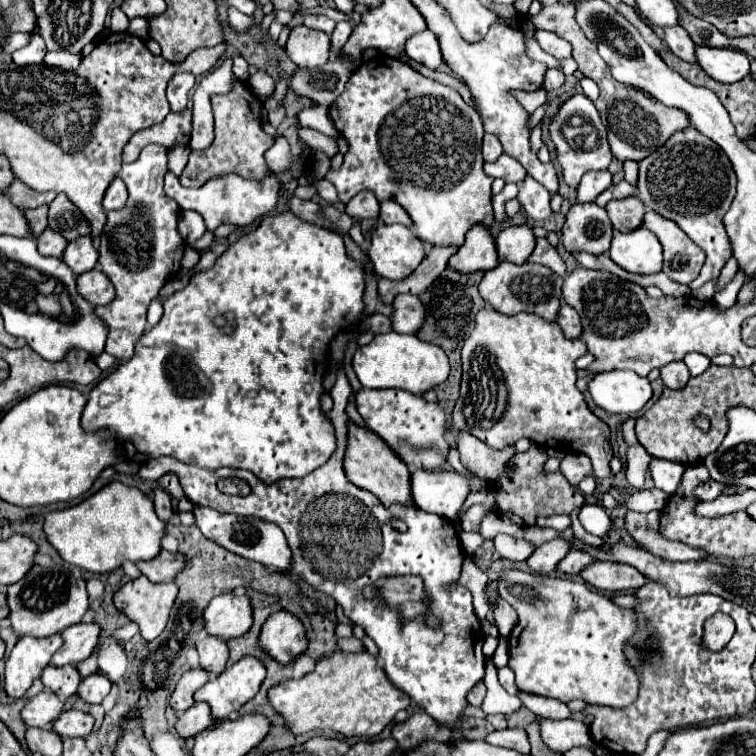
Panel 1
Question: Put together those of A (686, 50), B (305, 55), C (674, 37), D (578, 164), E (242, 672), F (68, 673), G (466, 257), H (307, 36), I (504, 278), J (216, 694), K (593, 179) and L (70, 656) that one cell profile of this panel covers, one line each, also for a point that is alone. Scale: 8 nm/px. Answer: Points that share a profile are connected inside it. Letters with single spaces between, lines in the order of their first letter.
A C
B H
D
E J
F
G
I
K
L

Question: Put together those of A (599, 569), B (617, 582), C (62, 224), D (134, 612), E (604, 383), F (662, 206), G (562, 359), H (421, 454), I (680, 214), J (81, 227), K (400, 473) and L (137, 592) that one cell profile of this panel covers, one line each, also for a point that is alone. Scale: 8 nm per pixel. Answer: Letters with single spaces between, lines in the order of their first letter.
A B
C J
D L
E
F I
G
H
K

